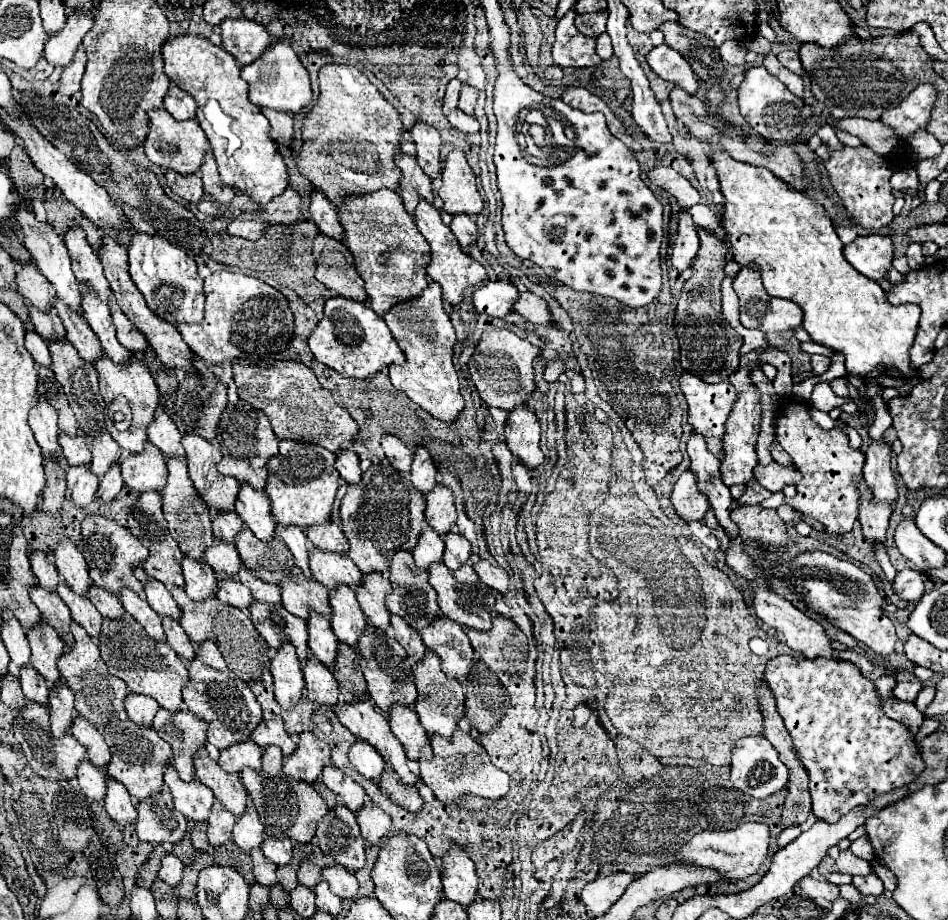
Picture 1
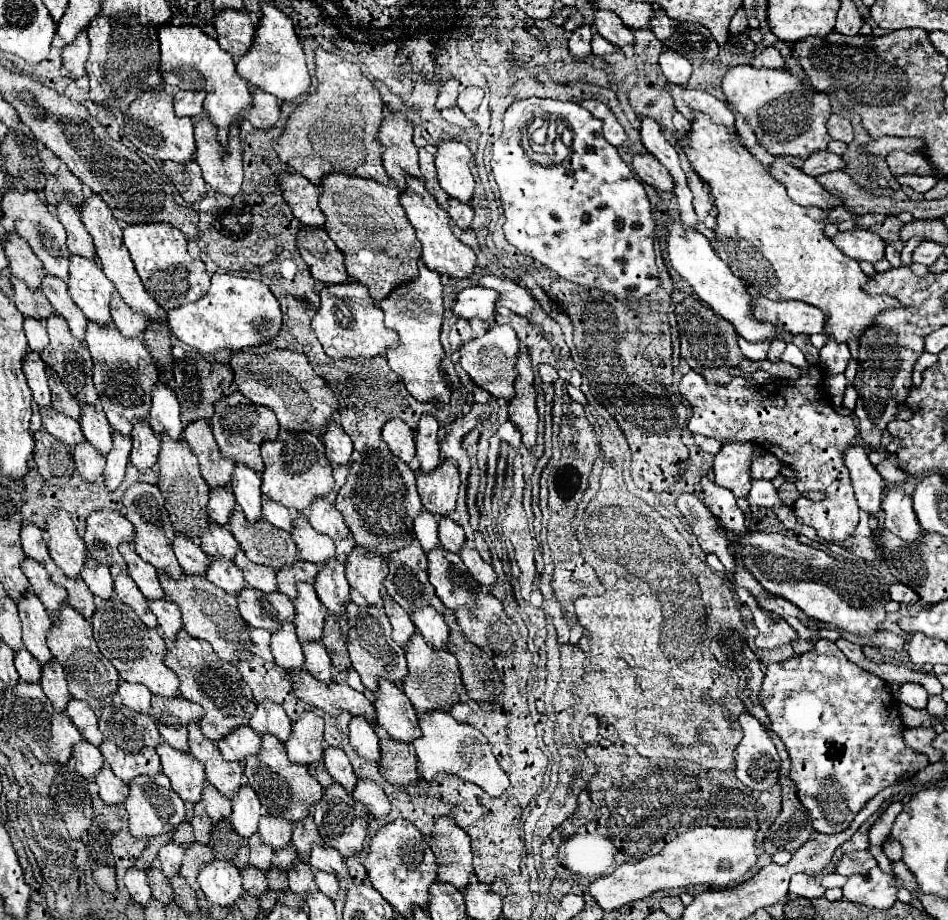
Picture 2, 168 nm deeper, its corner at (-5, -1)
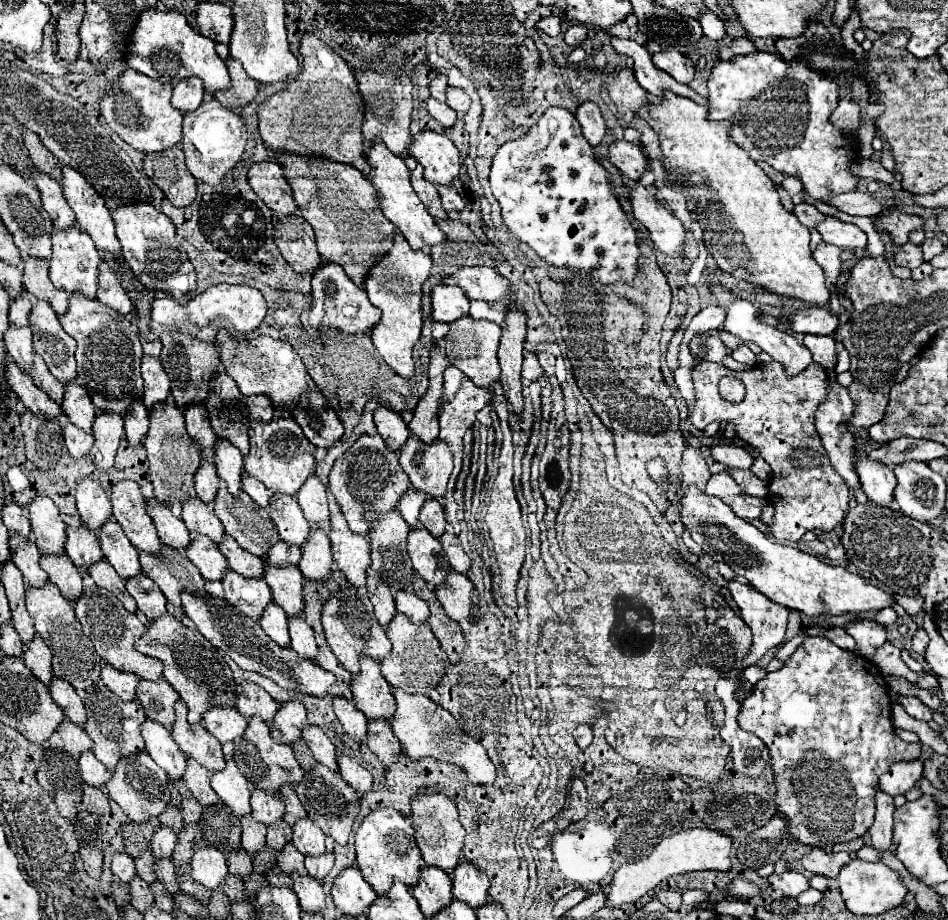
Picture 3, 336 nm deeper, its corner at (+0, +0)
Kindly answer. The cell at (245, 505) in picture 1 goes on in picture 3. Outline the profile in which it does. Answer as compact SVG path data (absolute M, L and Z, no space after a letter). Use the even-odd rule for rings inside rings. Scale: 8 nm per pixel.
M218 439L214 447L214 465L218 469L218 477L226 483L228 491L238 493L240 487L240 477L242 477L242 453L238 447L234 447L228 439Z

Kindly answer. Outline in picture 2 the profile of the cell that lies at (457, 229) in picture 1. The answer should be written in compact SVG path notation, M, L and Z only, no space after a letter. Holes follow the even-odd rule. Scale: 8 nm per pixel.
M451 200L451 206L447 212L449 212L451 220L457 224L457 228L461 228L461 230L467 230L473 222L473 208L469 204L461 204L457 200Z

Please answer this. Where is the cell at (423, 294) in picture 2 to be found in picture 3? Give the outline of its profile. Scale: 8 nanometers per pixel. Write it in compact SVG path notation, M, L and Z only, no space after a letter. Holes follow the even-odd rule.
M394 233L392 249L370 267L364 287L368 291L370 301L382 311L380 321L372 327L370 339L382 359L402 377L414 375L414 361L412 361L412 347L416 345L422 329L422 313L420 313L420 299L422 299L422 283L430 275L430 255L424 251L414 251L408 241Z

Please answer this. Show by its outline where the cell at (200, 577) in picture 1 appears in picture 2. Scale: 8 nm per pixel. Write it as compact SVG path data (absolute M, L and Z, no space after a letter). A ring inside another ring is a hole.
M177 536L175 544L173 544L173 550L175 550L175 556L177 556L185 574L189 574L189 576L205 576L207 574L207 568L211 564L211 560L201 550L197 540Z

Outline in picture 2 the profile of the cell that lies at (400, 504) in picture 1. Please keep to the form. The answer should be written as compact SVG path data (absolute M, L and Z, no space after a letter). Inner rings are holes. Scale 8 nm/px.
M387 448L367 452L359 462L351 464L347 482L339 490L335 506L341 510L355 544L383 558L413 540L413 520L423 510L415 472L405 462L397 460L397 456L393 456Z

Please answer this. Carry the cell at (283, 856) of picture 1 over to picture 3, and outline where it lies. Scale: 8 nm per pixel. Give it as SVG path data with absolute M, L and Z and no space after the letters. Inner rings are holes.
M254 789L250 793L250 805L252 805L252 817L264 825L276 823L284 815L284 803L276 791Z

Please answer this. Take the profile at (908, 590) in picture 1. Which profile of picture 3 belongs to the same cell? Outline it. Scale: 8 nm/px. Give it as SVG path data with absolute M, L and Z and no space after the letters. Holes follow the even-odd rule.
M914 595L914 597L896 597L898 599L898 605L904 607L904 611L914 617L918 613L924 611L924 597L922 595Z

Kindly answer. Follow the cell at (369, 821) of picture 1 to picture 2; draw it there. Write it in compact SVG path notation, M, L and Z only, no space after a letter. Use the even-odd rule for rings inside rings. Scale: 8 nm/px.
M359 780L357 782L357 788L353 790L353 798L357 802L361 802L367 808L367 812L377 820L391 812L391 804L389 804L385 792L369 780Z

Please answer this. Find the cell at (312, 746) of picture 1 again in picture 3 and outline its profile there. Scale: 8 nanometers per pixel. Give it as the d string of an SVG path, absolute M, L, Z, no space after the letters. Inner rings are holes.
M286 701L280 705L278 713L270 723L270 735L280 743L290 745L292 741L302 737L302 729L306 723L306 707L302 705L302 701Z

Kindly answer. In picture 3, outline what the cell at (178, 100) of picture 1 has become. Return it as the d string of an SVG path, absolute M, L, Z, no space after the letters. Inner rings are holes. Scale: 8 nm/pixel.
M190 77L190 79L182 79L176 87L174 87L174 95L172 95L172 105L186 113L192 109L198 109L198 105L204 99L204 85L198 77Z

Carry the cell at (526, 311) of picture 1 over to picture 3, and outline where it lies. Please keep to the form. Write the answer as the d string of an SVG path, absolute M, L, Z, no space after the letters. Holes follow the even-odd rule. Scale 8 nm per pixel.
M462 267L444 277L442 283L460 287L468 299L482 299L488 303L512 297L510 283L490 267Z

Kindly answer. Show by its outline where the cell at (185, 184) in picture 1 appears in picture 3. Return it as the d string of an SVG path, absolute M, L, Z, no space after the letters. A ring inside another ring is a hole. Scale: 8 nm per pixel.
M180 147L146 155L146 173L174 207L188 207L196 197L196 179L186 171Z

